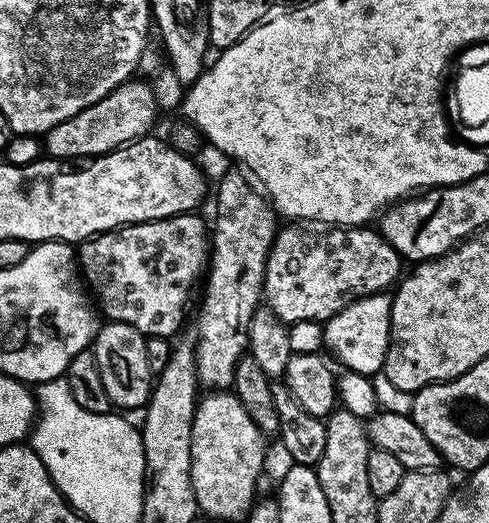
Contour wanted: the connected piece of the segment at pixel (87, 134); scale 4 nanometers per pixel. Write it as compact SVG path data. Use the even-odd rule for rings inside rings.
M129 81L120 87L115 87L109 95L102 97L102 101L82 109L82 113L62 121L58 125L54 125L54 129L44 132L42 136L43 150L56 161L68 161L64 159L88 161L95 156L106 154L107 151L117 151L120 147L125 147L127 143L132 143L136 139L145 138L151 132L148 130L156 123L156 95L152 92L150 84L136 82Z

